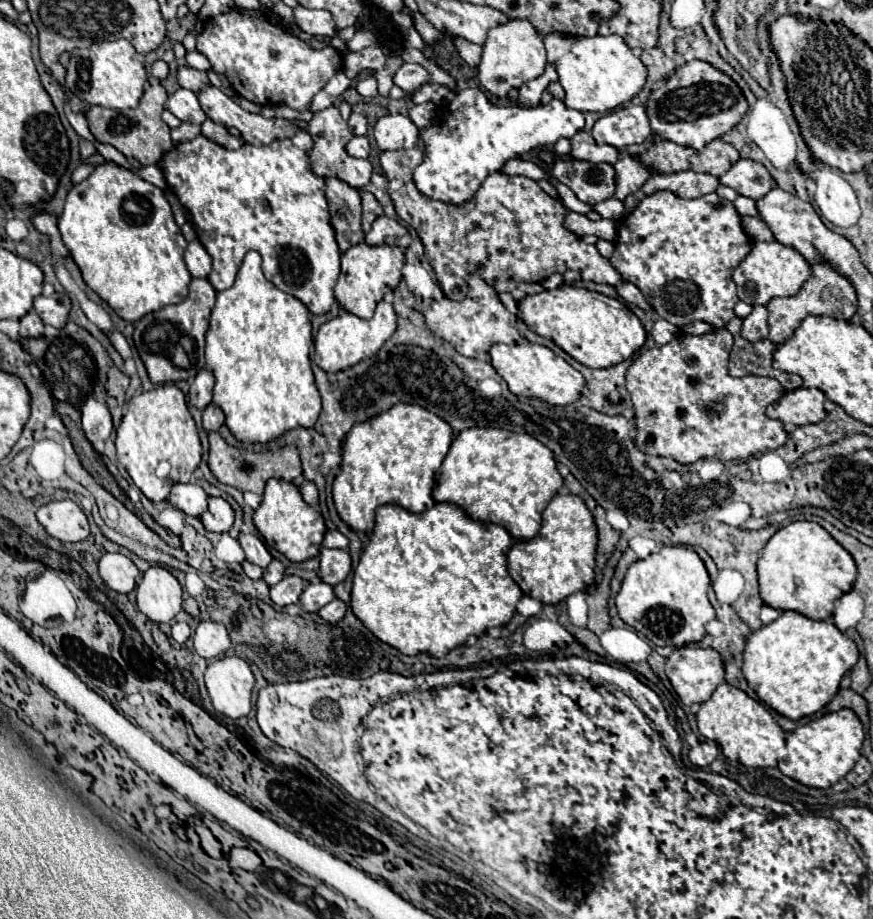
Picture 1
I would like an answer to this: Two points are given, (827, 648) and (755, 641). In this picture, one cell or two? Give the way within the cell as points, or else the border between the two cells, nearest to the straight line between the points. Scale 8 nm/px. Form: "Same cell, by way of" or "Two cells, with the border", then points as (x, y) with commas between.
Same cell, by way of (790, 644)

